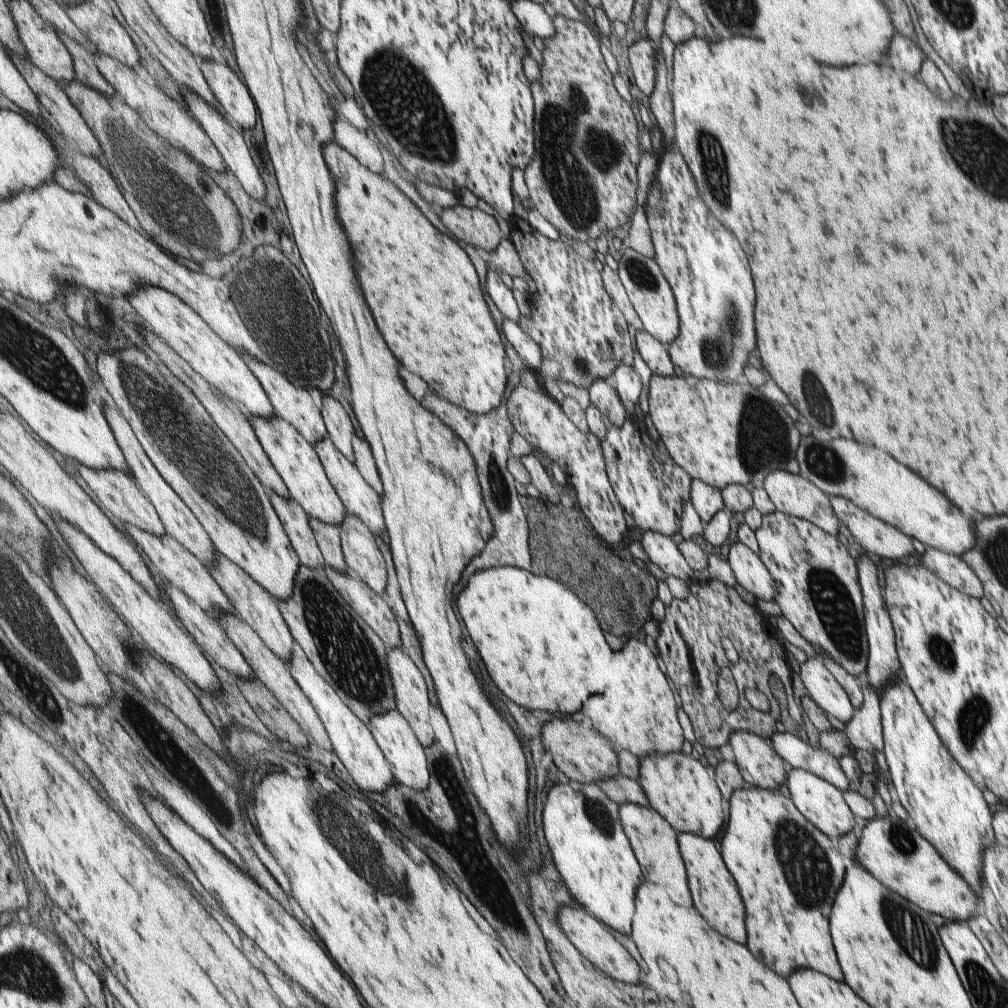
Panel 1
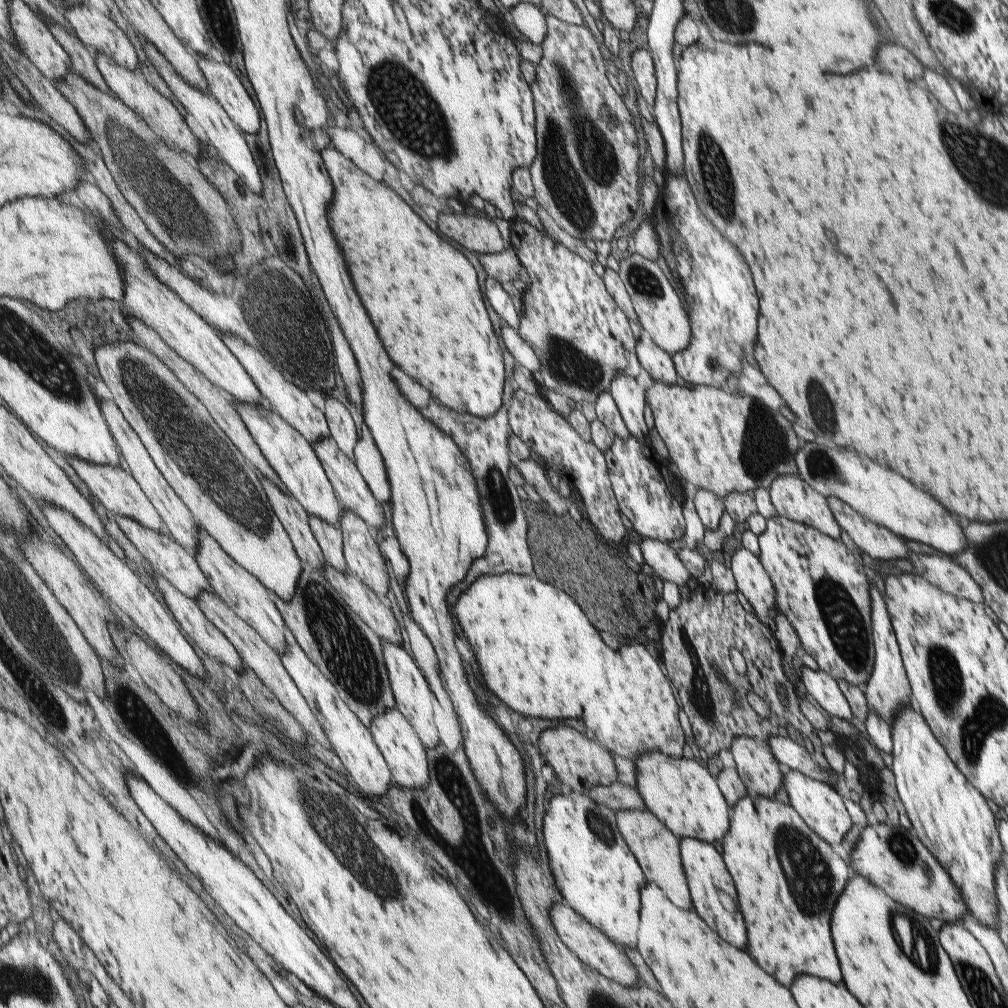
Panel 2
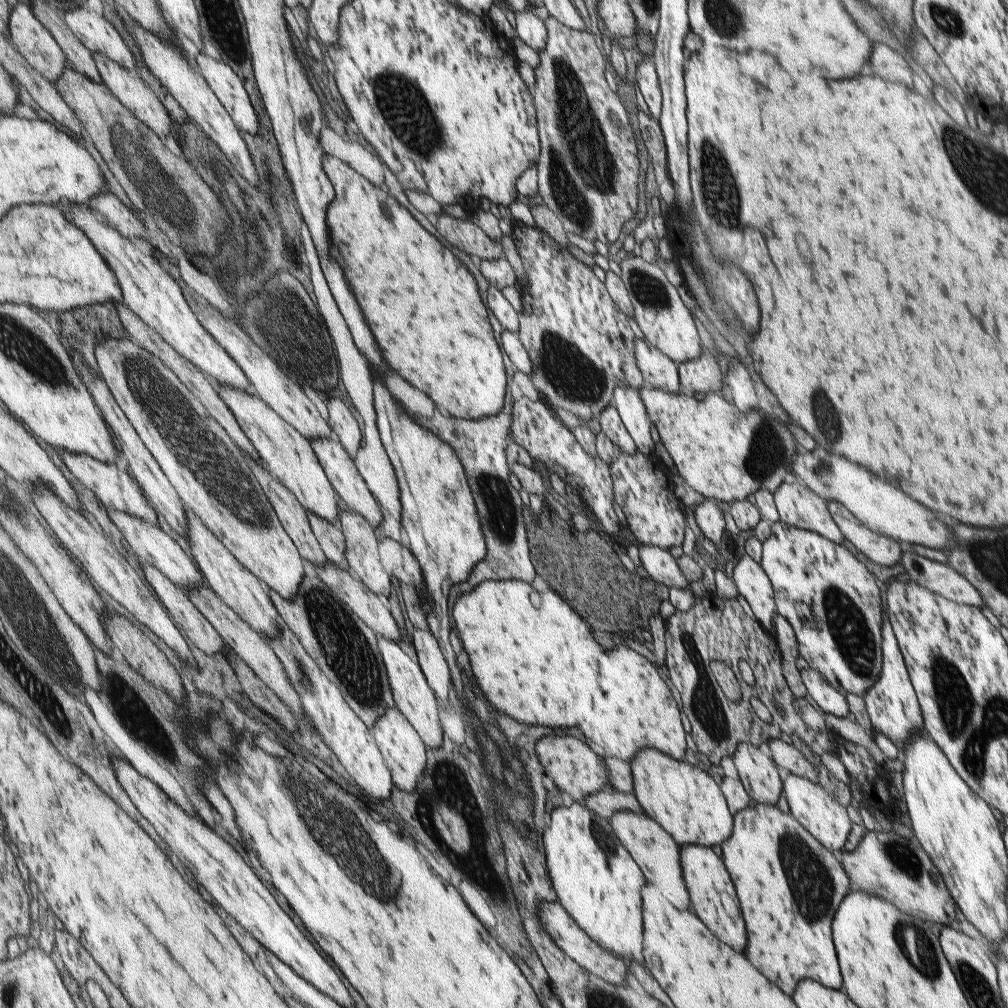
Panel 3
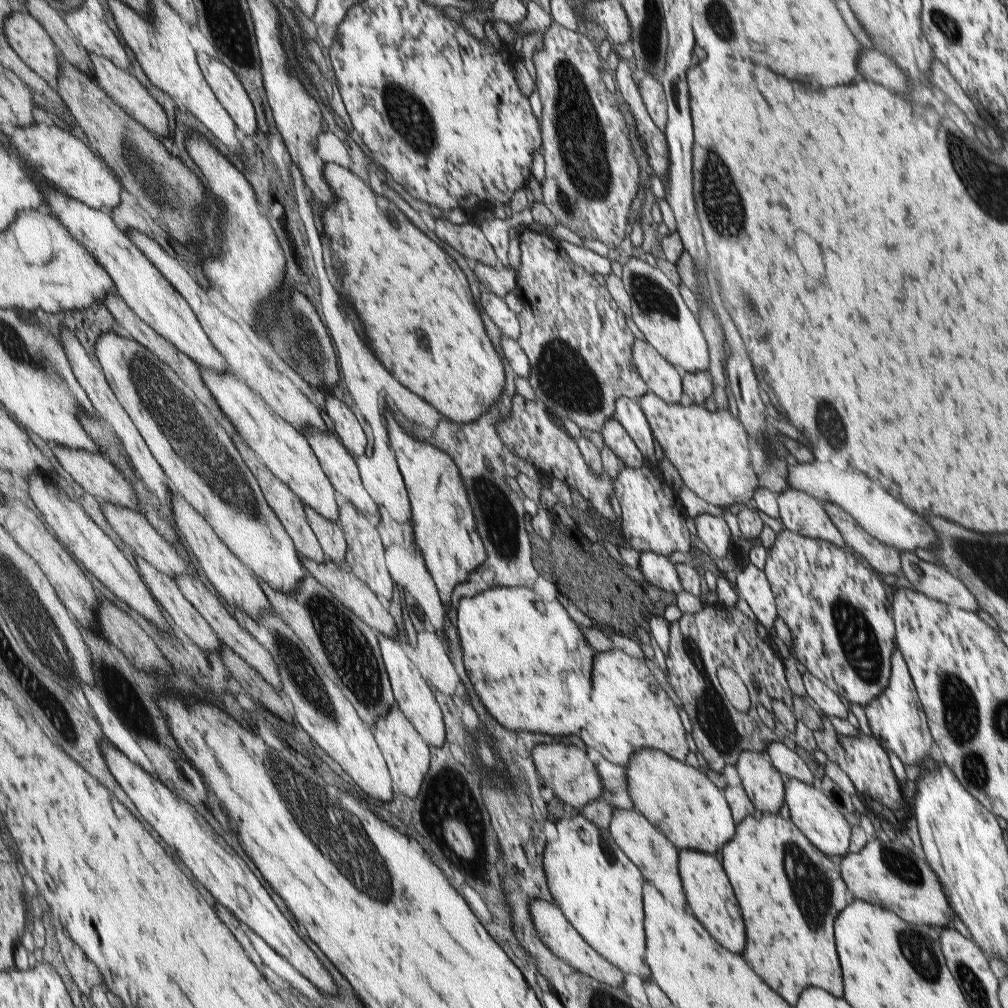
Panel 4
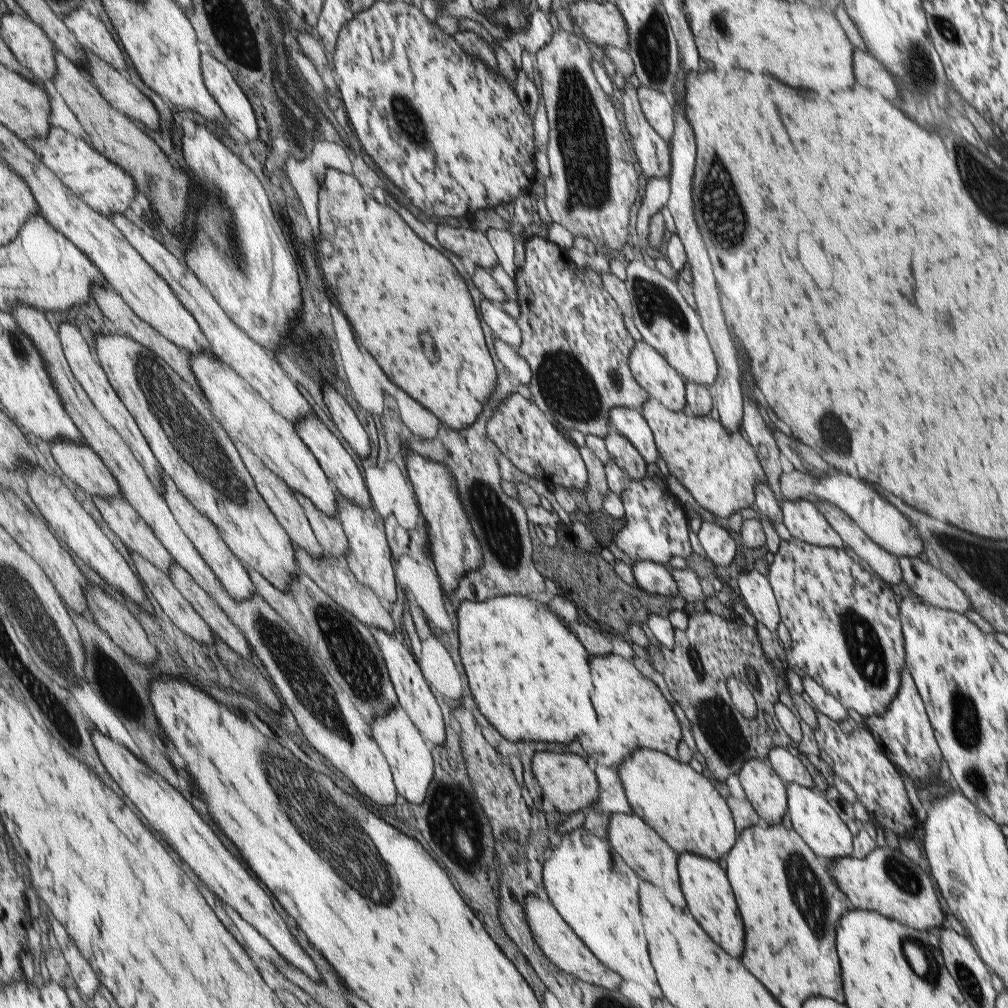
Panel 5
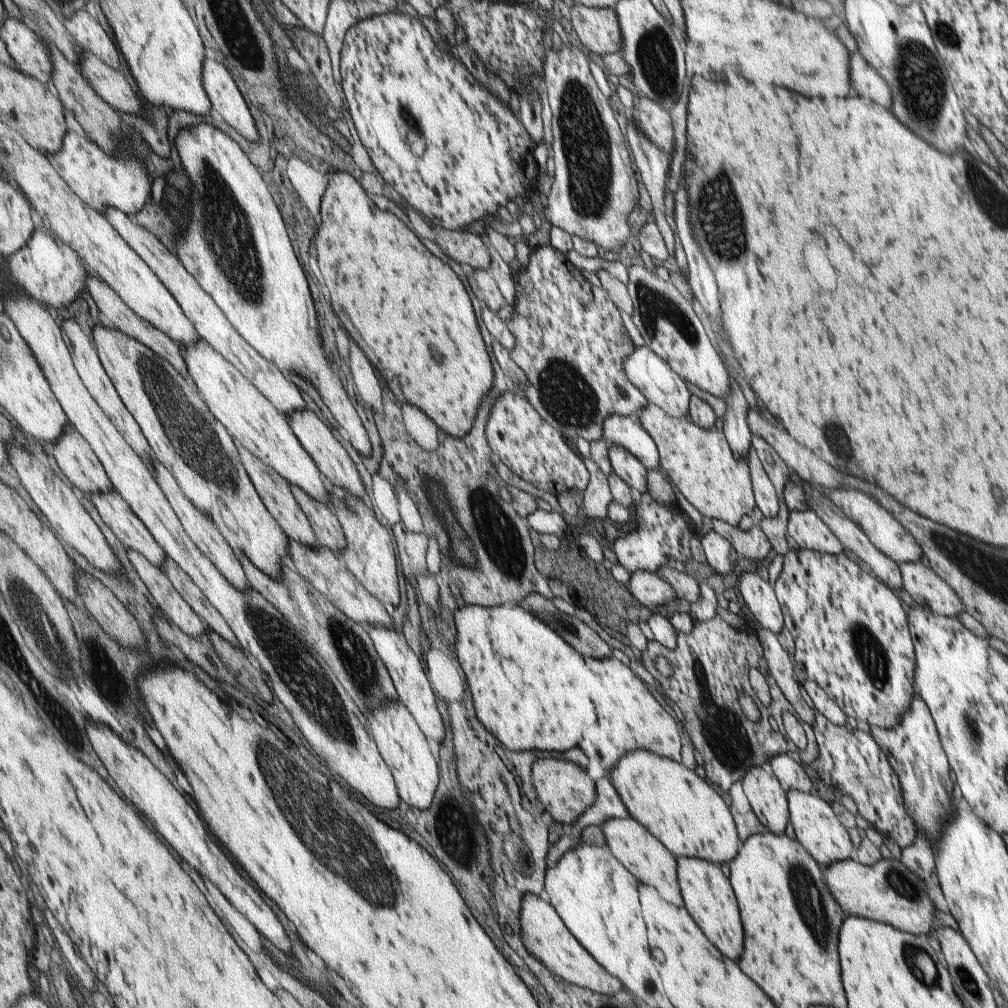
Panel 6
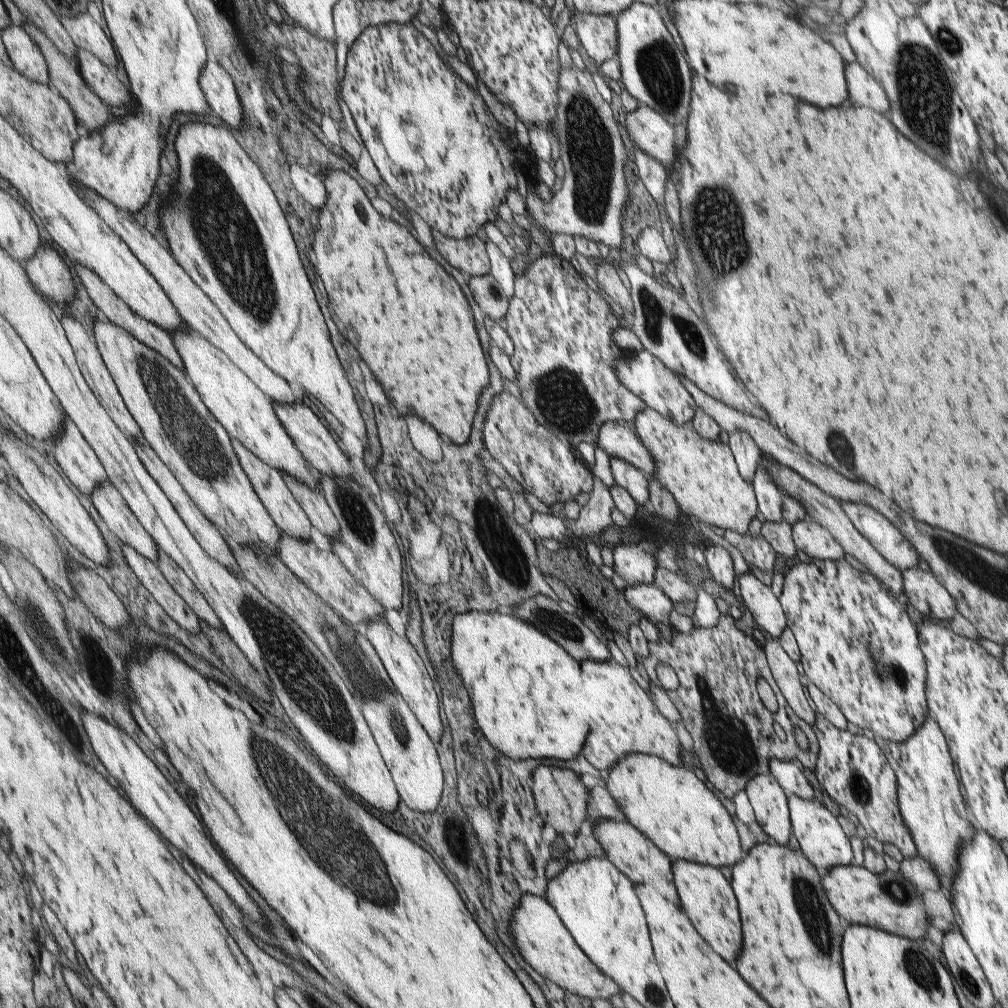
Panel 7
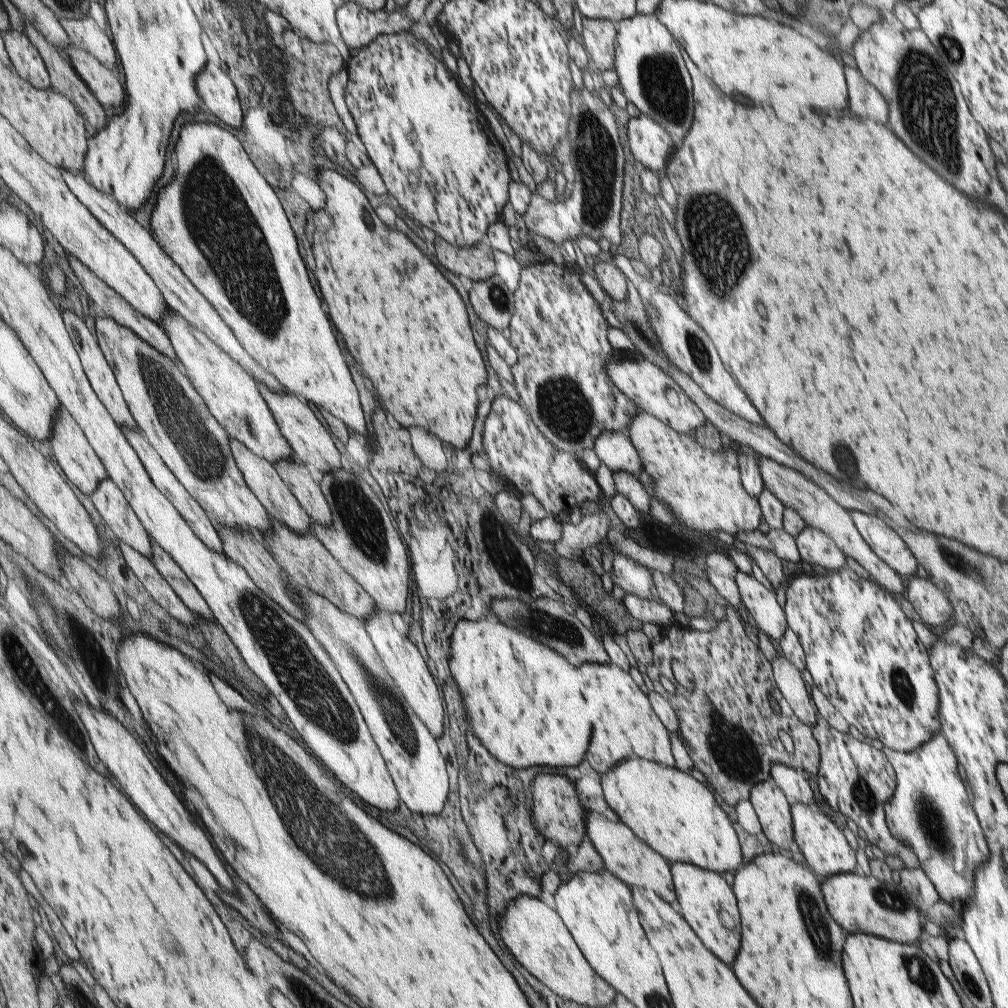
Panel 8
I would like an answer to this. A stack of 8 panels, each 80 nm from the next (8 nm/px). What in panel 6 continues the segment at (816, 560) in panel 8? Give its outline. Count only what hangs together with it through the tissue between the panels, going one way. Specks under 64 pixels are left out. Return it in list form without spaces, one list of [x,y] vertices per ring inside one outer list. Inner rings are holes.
[[[804,507],[801,511],[791,511],[788,514],[786,532],[799,549],[830,555],[838,555],[844,550],[837,537],[809,508]]]

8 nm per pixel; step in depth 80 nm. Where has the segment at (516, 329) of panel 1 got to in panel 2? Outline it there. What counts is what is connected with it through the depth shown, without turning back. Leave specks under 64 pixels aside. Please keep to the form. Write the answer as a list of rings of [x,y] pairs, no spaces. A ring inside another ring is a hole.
[[[505,323],[501,326],[504,346],[514,356],[518,366],[526,373],[535,376],[538,372],[539,361],[533,347],[520,335],[518,330]]]

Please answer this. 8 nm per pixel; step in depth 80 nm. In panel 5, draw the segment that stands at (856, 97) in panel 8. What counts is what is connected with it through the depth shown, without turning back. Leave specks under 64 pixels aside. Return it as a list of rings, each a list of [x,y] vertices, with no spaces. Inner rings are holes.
[[[853,49],[853,76],[863,88],[877,90],[887,100],[897,100],[893,77],[867,51]]]

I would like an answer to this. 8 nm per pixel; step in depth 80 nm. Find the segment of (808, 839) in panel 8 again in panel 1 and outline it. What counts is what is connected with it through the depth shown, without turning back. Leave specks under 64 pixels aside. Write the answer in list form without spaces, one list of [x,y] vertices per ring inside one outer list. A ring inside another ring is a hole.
[[[789,768],[786,774],[785,786],[796,808],[812,825],[829,836],[838,840],[854,828],[855,820],[842,797],[842,790],[803,769]]]

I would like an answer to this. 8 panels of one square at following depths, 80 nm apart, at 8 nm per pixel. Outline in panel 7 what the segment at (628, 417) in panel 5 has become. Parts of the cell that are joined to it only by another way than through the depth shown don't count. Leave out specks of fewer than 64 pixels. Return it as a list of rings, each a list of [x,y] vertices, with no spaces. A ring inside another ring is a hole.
[[[603,423],[594,446],[601,448],[609,459],[617,457],[624,460],[642,474],[653,472],[651,455],[630,424]]]

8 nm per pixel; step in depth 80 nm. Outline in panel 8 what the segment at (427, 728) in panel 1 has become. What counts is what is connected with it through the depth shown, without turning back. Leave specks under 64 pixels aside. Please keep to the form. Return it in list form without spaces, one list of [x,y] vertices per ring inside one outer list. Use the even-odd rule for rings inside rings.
[[[379,608],[366,620],[366,629],[370,632],[371,638],[383,657],[390,675],[394,678],[408,703],[415,709],[415,712],[426,722],[436,737],[443,736],[445,732],[445,706],[443,698],[439,694],[437,682],[433,680],[433,674],[427,666],[427,660],[419,652],[419,648],[403,636],[395,624],[393,624],[393,614],[389,611],[381,611]]]

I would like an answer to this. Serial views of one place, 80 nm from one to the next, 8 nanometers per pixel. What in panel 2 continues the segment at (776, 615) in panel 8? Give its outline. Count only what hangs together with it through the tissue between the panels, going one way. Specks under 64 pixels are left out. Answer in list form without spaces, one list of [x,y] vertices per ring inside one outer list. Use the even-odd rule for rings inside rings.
[[[742,547],[734,552],[729,564],[737,592],[752,608],[755,616],[763,620],[763,624],[773,627],[769,620],[769,610],[773,608],[774,585],[769,582],[769,574],[762,567],[761,561]]]

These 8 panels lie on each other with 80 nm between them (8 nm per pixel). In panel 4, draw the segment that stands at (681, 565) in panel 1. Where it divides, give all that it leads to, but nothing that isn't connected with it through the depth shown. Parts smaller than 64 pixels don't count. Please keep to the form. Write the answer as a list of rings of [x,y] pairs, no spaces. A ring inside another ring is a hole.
[[[641,552],[638,567],[647,584],[670,593],[682,590],[675,566],[669,562],[668,557],[659,556],[655,552]]]

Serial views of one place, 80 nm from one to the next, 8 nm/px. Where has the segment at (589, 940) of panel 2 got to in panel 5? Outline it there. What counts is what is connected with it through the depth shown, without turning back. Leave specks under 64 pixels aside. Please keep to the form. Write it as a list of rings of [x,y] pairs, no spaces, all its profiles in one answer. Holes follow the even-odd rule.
[[[531,893],[526,896],[525,910],[529,926],[531,927],[535,944],[540,951],[553,963],[553,966],[561,972],[574,976],[576,980],[601,987],[608,991],[618,988],[621,977],[610,968],[601,964],[591,951],[575,936],[575,933],[565,924],[565,921],[557,914],[555,908],[547,898],[540,898]]]

